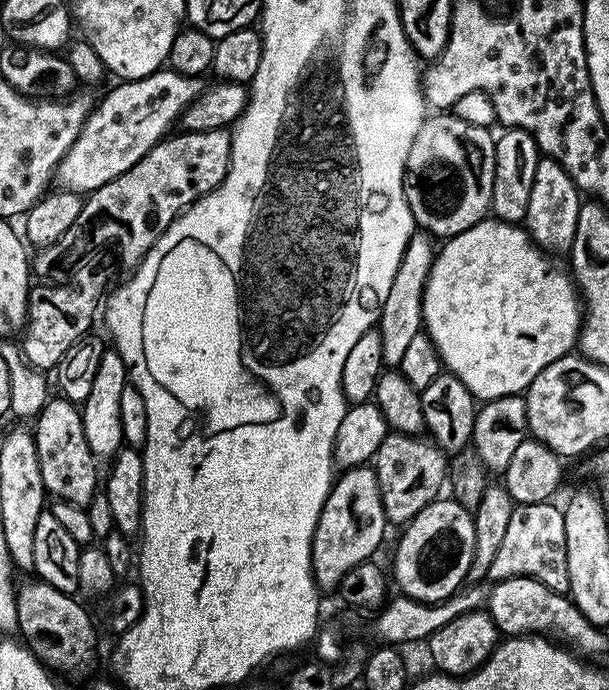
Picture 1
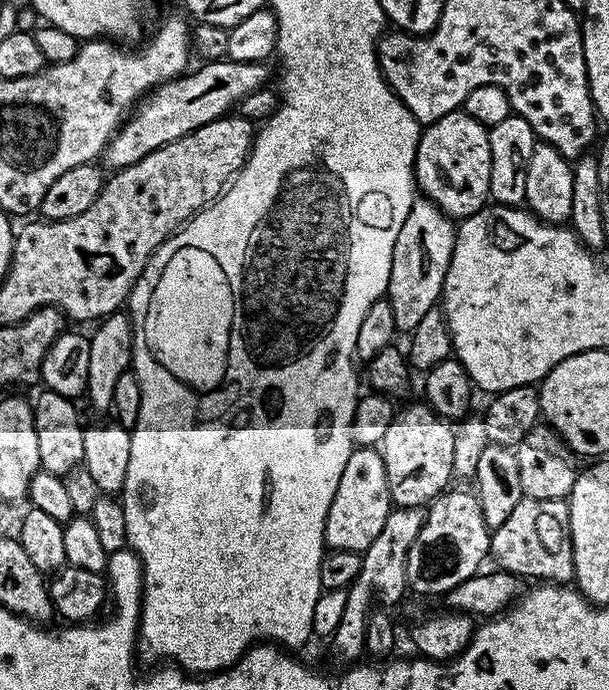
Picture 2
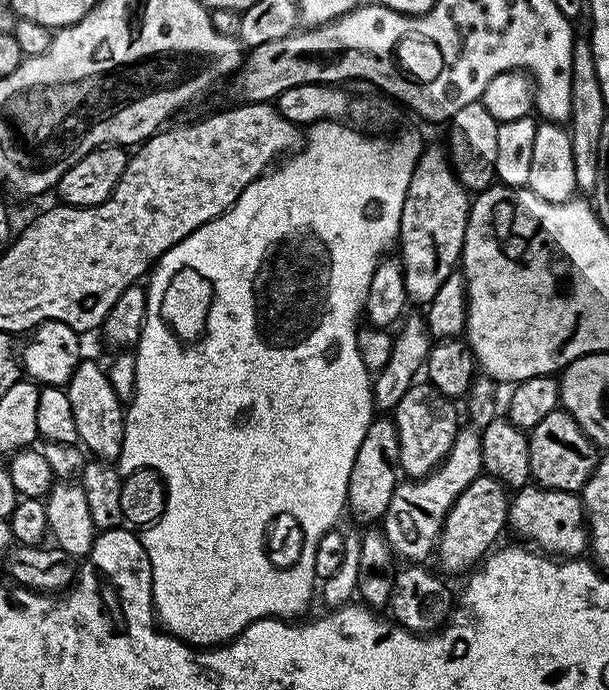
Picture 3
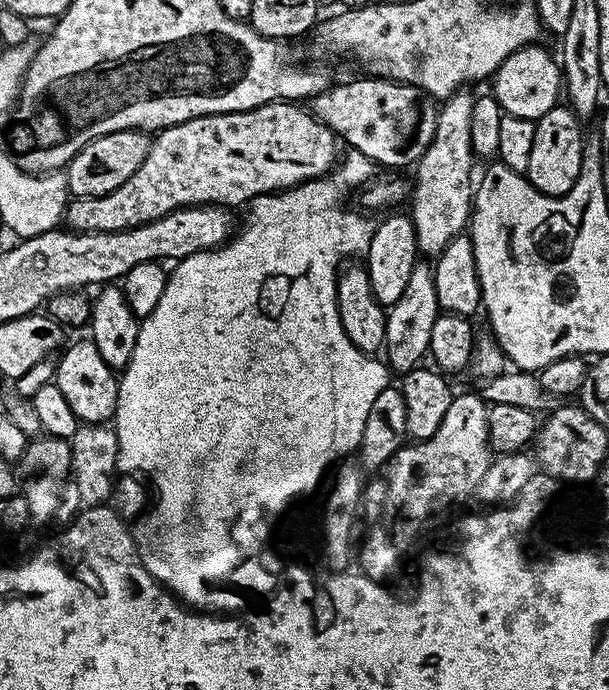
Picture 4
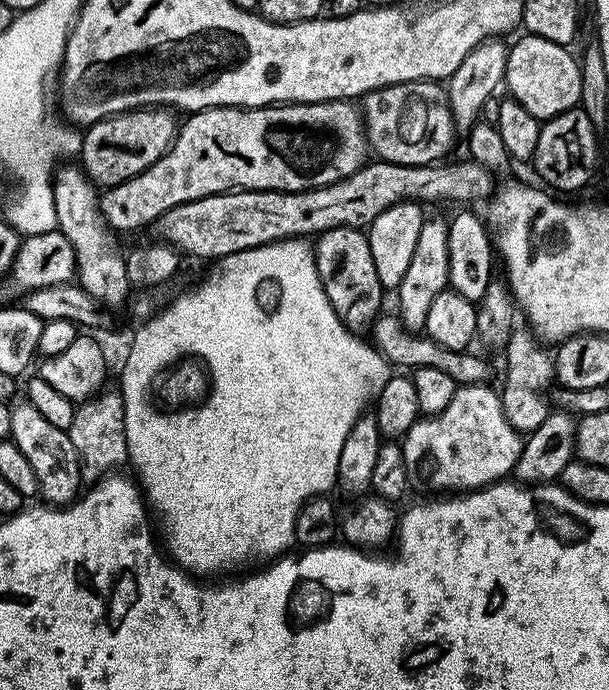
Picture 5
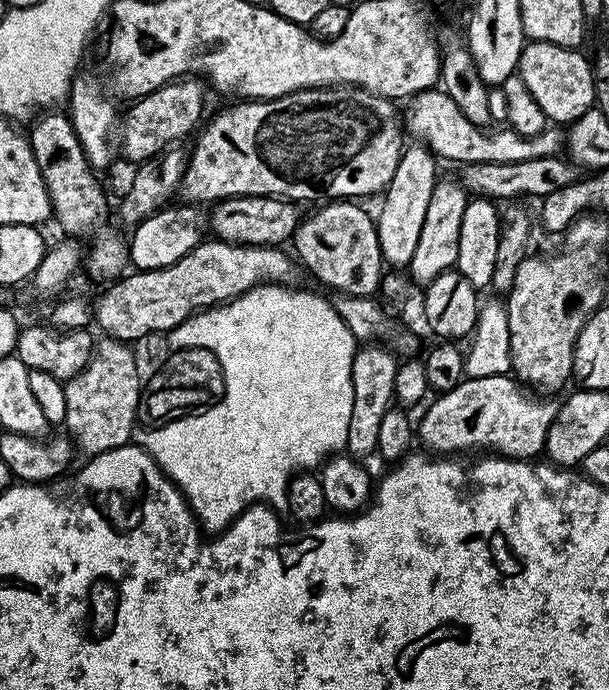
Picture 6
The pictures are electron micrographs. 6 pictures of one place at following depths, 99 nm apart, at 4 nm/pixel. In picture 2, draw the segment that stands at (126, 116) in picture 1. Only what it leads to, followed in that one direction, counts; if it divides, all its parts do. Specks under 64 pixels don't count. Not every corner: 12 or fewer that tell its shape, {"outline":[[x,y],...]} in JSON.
{"outline":[[209,60],[141,99],[103,150],[115,170],[229,115],[264,62]]}

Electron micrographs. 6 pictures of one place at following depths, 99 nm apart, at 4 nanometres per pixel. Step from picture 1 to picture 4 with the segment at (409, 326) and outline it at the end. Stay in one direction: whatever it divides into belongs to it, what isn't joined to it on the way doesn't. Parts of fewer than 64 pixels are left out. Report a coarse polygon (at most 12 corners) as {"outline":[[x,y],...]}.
{"outline":[[471,91],[439,105],[416,161],[416,246],[435,258],[474,207]]}

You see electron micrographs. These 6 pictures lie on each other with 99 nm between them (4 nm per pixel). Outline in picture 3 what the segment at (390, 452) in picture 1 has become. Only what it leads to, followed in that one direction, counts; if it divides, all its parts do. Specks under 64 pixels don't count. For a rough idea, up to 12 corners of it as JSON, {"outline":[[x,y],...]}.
{"outline":[[417,382],[394,410],[398,468],[429,476],[458,431],[453,397]]}

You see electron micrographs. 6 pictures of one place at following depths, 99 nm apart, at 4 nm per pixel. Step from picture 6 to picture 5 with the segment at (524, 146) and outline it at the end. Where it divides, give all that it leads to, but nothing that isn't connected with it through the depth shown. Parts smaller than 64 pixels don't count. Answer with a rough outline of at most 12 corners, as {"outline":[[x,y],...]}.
{"outline":[[445,85],[367,92],[371,151],[395,164],[443,161],[458,139]]}

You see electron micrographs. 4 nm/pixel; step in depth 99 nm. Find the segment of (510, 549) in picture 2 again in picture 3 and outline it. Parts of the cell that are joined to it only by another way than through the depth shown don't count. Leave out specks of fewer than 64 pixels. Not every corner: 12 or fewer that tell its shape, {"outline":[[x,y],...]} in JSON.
{"outline":[[525,486],[507,527],[553,558],[590,544],[575,492]]}

